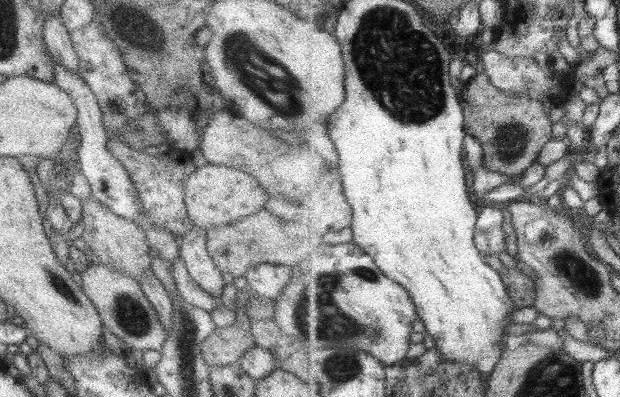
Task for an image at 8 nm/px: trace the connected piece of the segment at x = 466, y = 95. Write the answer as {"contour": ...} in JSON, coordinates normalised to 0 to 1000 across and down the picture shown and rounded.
{"contour":[[[785,181],[771,184],[748,214],[744,247],[750,272],[752,317],[758,340],[777,355],[782,411],[795,431],[837,446],[861,418],[881,363],[894,348],[894,307],[881,282],[877,254],[806,227]]]}

